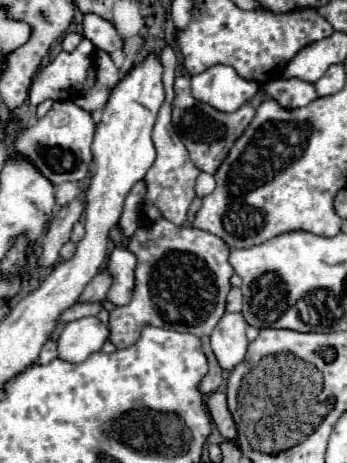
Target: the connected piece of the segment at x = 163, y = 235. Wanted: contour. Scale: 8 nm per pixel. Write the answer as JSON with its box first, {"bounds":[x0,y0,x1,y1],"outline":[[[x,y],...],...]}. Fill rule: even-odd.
{"bounds":[110,217,234,395],"outline":[[[160,217],[156,223],[138,227],[128,239],[126,247],[138,257],[136,287],[128,305],[110,311],[110,341],[118,349],[132,347],[146,325],[192,333],[202,341],[202,351],[210,363],[210,371],[202,379],[200,391],[204,395],[214,393],[222,383],[222,367],[216,363],[216,357],[210,349],[210,333],[226,311],[224,305],[230,291],[228,279],[234,273],[232,265],[228,263],[228,245],[208,231],[178,227]]]}

